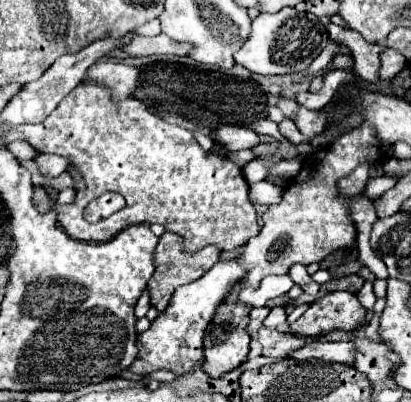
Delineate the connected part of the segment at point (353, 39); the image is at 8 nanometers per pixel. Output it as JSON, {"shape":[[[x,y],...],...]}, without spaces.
{"shape":[[[328,24],[328,34],[340,46],[348,46],[354,61],[353,71],[366,82],[378,80],[380,68],[380,54],[386,50],[380,44],[367,42],[360,33],[353,30],[344,30],[336,24]]]}

